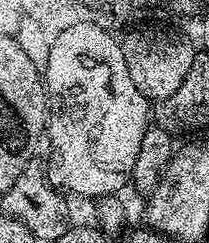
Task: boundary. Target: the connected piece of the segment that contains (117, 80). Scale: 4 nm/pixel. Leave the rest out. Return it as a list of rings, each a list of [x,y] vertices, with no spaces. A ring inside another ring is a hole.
[[[76,26],[58,38],[53,54],[44,62],[48,142],[50,138],[54,149],[50,181],[63,191],[93,200],[127,189],[140,139],[152,118],[151,103],[132,82],[122,43],[114,36],[103,26]]]

